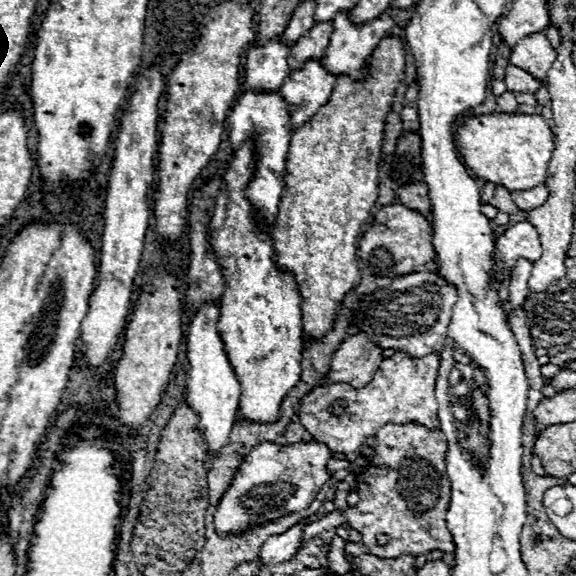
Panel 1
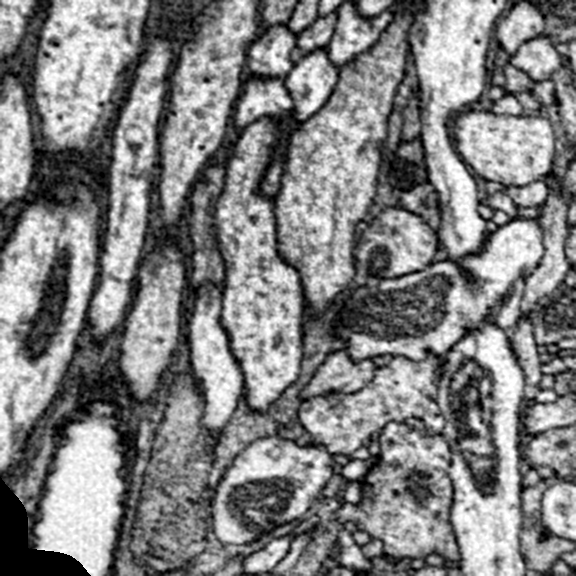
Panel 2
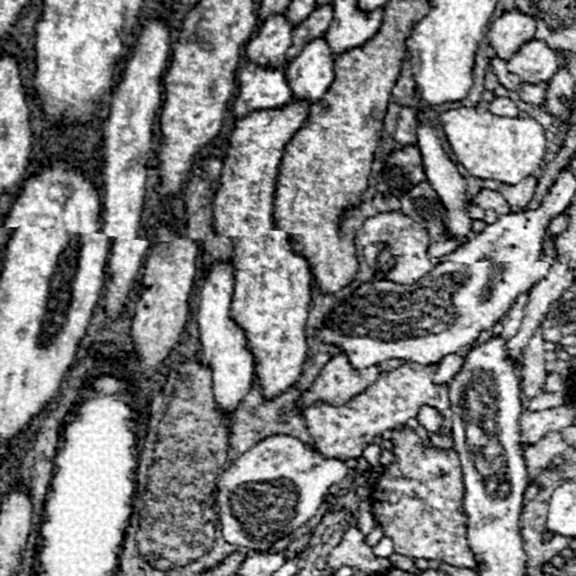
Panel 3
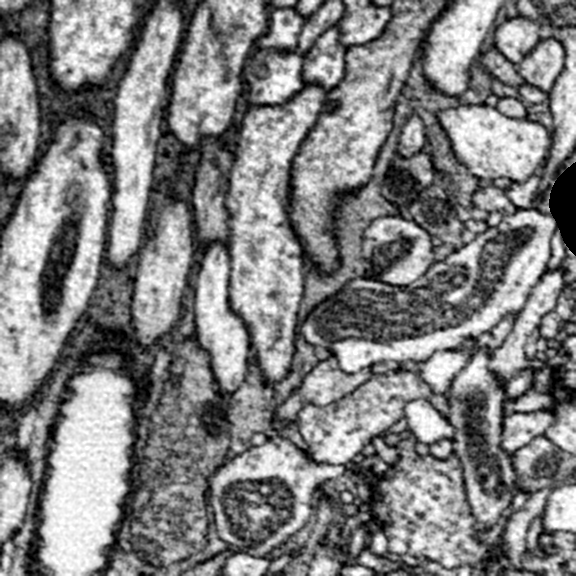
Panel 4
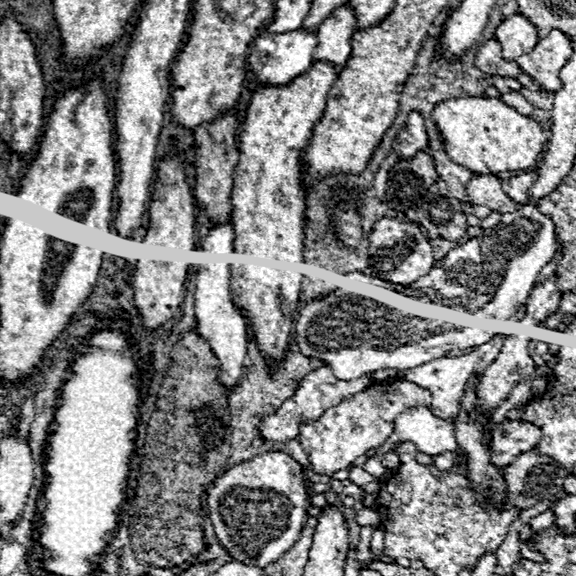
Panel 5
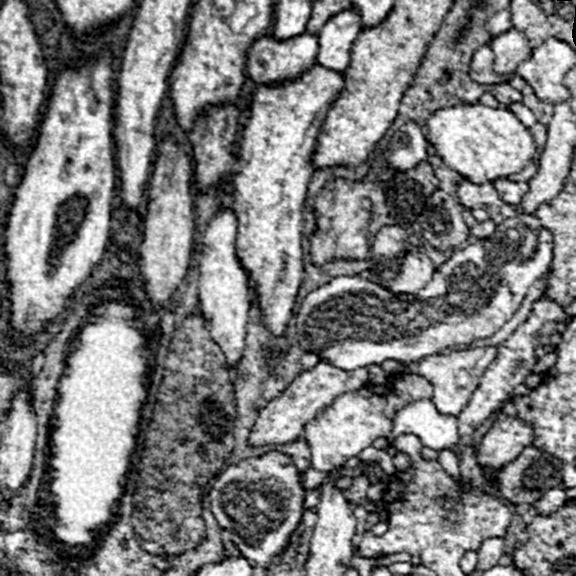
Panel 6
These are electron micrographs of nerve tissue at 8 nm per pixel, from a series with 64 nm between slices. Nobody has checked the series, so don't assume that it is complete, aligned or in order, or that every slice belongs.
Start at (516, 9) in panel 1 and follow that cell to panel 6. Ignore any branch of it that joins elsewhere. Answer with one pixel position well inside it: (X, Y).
(511, 49)

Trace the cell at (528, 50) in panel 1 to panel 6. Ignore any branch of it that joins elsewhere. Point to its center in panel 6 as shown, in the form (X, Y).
(545, 71)

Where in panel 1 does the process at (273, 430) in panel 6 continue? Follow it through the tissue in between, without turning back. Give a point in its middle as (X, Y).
(356, 362)

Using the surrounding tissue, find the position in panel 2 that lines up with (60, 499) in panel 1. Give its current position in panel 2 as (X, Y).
(60, 499)

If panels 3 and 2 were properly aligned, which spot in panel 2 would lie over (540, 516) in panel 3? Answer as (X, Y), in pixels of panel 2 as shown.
(533, 516)

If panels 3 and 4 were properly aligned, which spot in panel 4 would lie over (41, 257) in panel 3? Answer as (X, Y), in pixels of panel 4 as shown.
(34, 257)

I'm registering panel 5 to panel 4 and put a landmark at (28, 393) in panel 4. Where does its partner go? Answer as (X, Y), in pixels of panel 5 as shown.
(26, 398)

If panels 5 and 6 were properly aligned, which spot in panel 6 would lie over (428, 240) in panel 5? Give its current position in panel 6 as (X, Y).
(427, 243)

